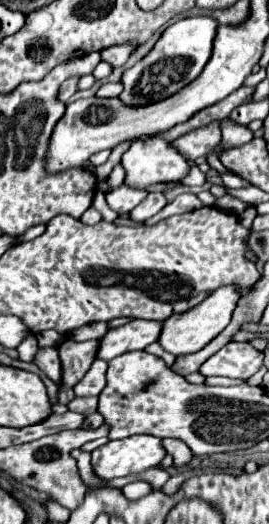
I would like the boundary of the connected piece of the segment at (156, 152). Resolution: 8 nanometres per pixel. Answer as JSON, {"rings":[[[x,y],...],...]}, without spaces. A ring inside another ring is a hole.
{"rings":[[[163,138],[135,140],[121,160],[127,176],[125,184],[145,190],[157,182],[177,182],[189,172],[185,158]]]}

